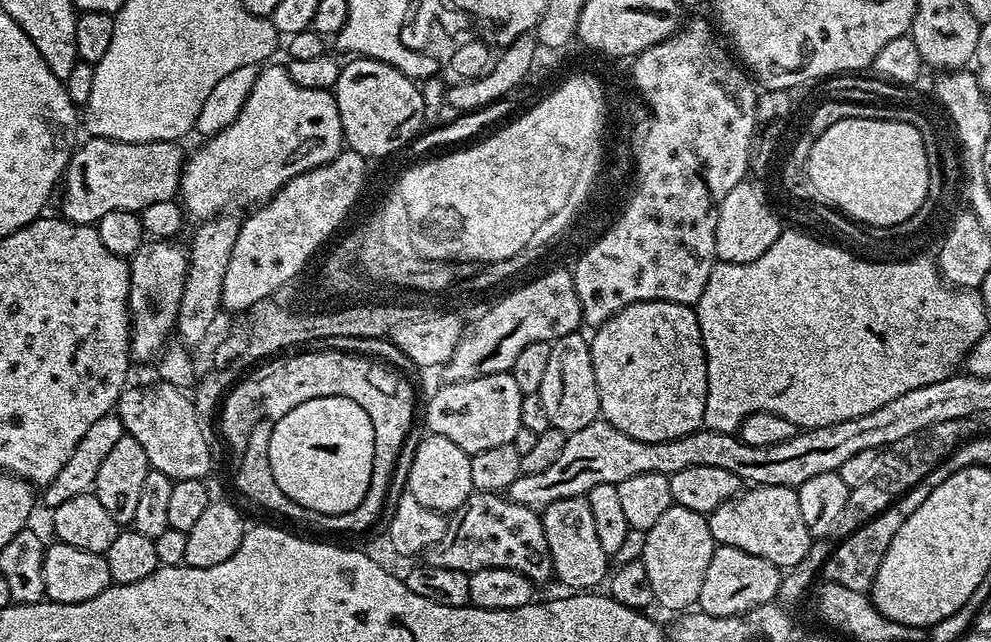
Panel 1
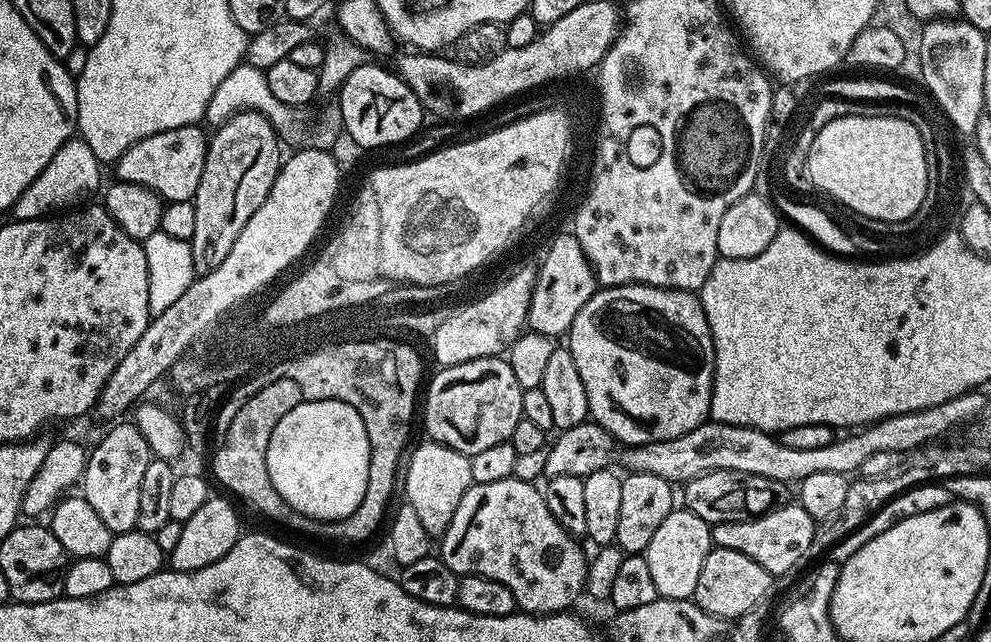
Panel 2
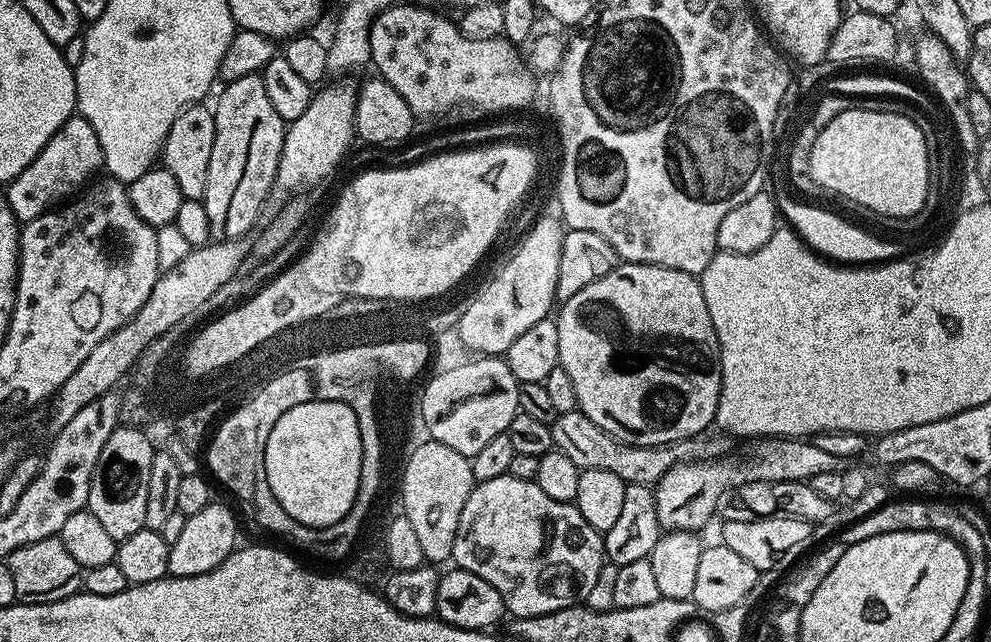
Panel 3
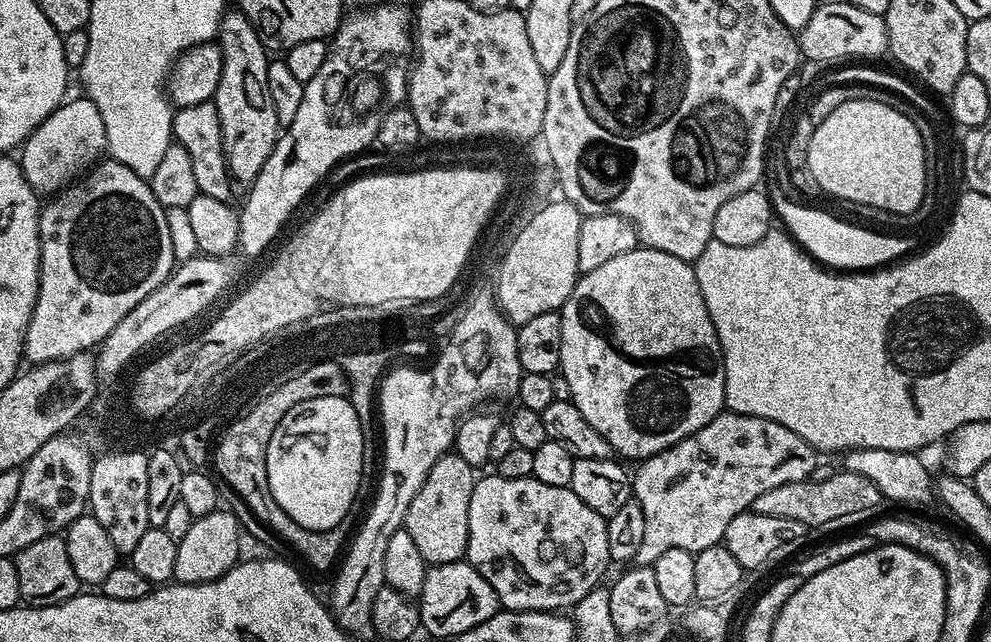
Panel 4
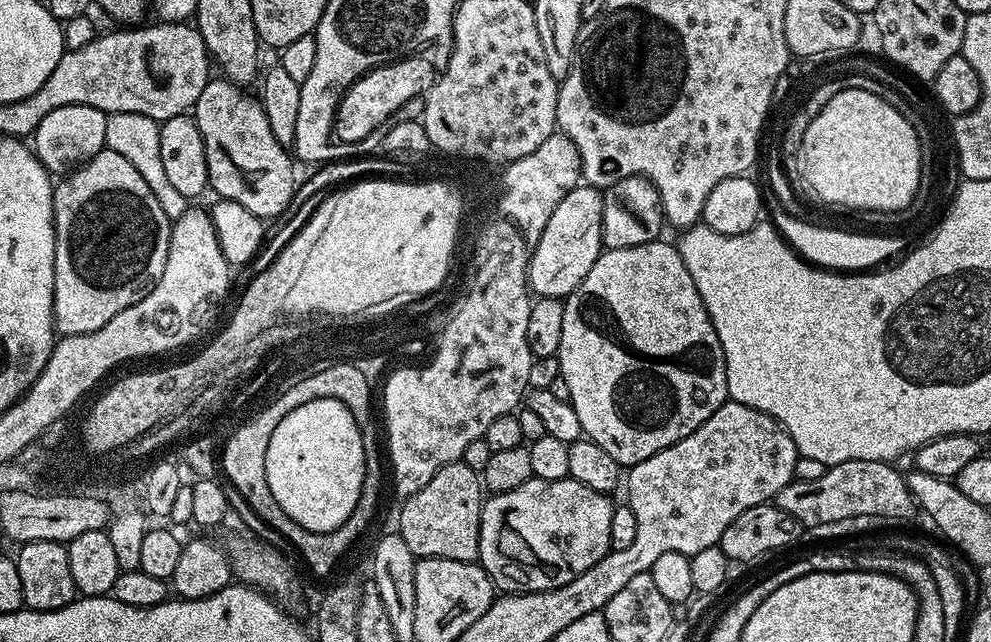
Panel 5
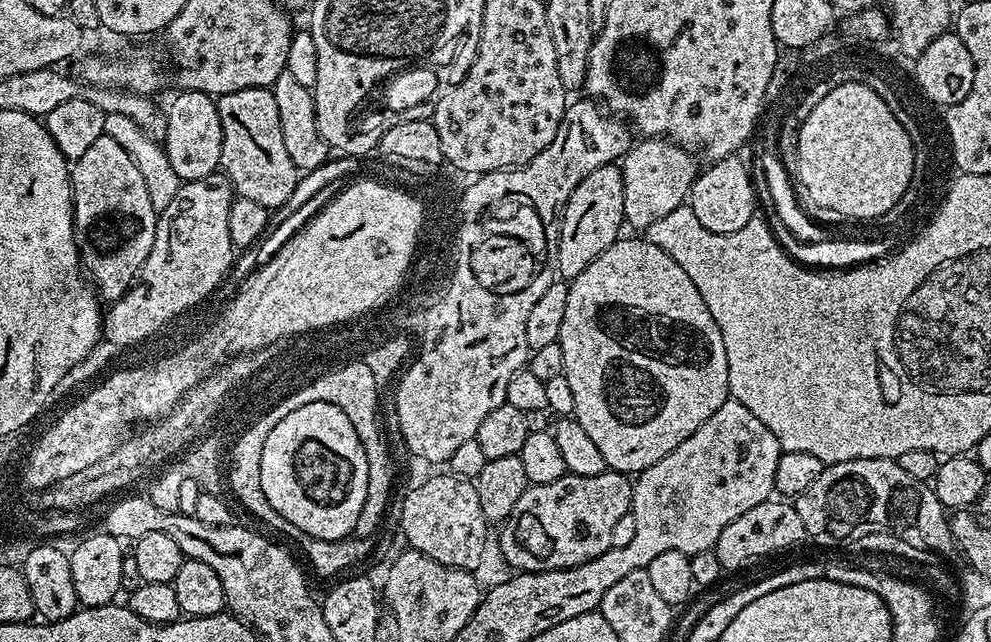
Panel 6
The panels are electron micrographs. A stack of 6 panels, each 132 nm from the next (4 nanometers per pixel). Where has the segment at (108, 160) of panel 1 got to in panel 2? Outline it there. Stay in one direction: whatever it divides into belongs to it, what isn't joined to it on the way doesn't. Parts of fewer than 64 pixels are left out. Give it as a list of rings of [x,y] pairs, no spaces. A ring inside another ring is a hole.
[[[200,124],[178,126],[178,130],[162,130],[150,138],[142,138],[126,154],[116,159],[114,174],[116,180],[125,180],[160,195],[160,199],[173,204],[186,202],[196,197],[198,182],[202,182],[202,166],[206,166],[206,150],[210,139],[209,133],[203,132]]]

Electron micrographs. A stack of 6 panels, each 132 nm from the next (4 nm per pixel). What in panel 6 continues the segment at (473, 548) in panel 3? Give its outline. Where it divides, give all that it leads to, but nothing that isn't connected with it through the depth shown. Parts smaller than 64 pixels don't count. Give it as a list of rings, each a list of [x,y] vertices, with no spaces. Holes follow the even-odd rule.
[[[605,470],[593,476],[573,476],[565,474],[549,484],[533,484],[518,498],[518,506],[499,525],[500,552],[506,563],[517,573],[549,572],[555,568],[577,568],[580,564],[598,558],[607,548],[612,547],[610,538],[614,526],[622,514],[630,509],[624,500],[624,488],[630,483],[629,477],[622,472]]]

